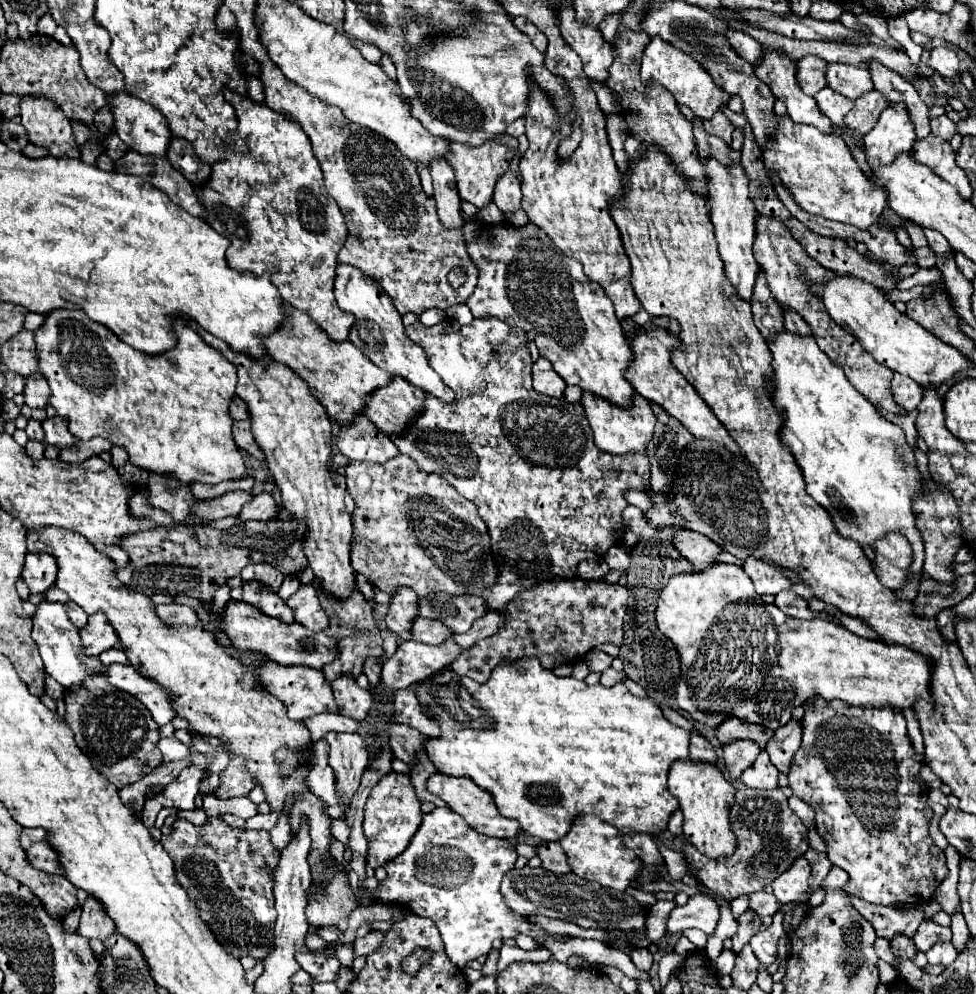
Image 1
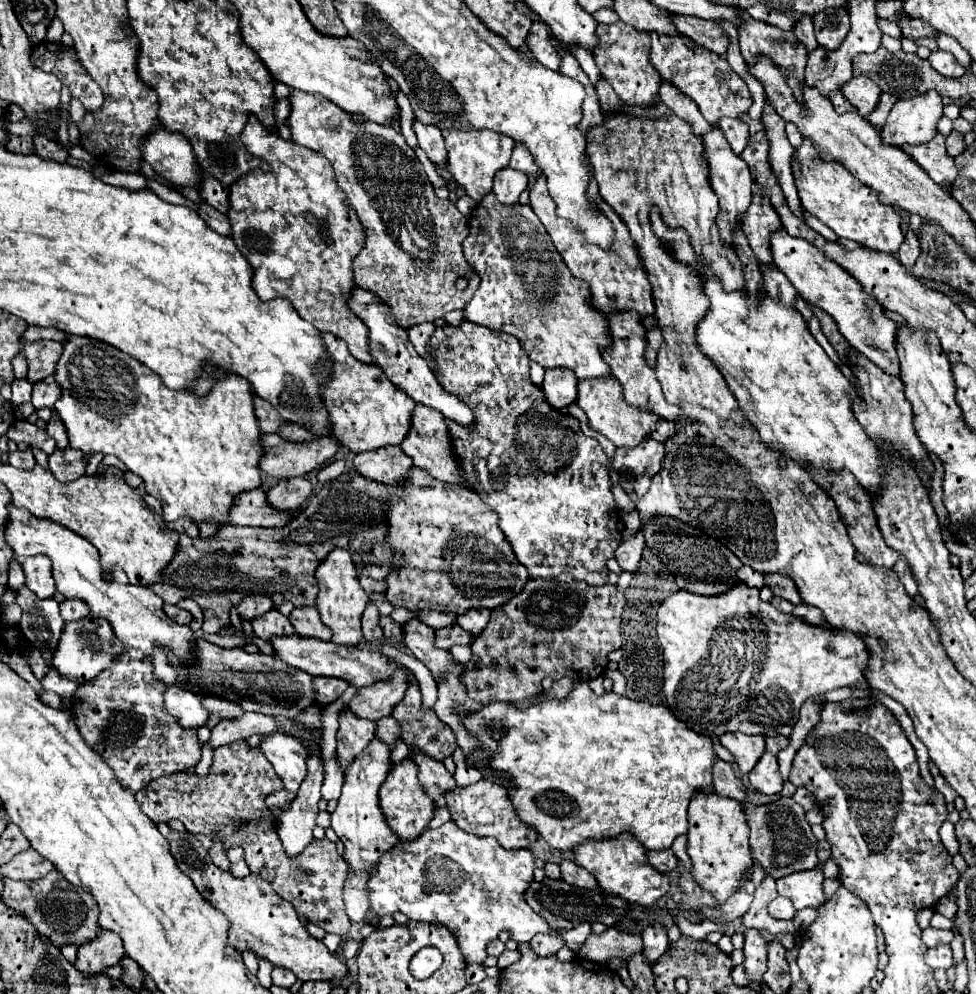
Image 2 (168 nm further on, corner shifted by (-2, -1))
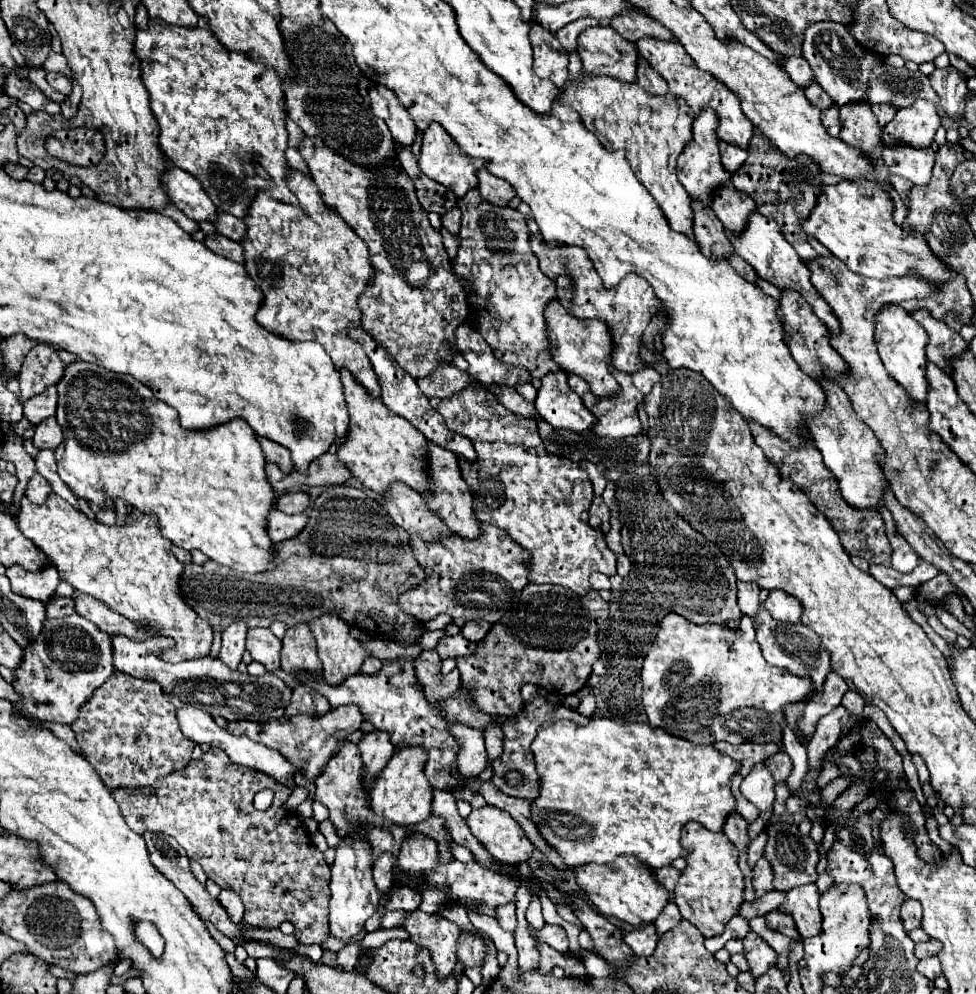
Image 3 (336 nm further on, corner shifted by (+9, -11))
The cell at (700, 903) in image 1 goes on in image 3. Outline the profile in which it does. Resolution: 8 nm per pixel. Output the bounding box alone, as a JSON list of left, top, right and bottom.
[739,890,785,920]

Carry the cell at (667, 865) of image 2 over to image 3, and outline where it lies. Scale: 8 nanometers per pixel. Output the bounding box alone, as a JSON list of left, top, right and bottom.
[655,866,681,892]

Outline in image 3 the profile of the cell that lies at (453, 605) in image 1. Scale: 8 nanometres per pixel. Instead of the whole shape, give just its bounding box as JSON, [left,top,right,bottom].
[461,622,491,642]

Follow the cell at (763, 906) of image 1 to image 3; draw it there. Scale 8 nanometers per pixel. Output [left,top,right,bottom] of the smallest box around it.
[765,910,799,940]

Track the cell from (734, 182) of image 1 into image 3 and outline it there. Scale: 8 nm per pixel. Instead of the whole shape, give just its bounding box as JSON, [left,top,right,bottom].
[677,106,731,204]

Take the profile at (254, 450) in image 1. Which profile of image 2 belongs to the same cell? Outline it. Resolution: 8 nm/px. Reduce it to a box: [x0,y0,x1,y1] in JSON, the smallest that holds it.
[260,434,338,478]

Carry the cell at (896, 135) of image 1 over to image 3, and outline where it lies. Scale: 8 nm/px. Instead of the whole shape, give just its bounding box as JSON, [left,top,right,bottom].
[883,100,941,148]

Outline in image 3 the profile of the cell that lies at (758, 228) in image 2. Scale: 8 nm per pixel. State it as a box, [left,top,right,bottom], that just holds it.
[711,182,755,234]

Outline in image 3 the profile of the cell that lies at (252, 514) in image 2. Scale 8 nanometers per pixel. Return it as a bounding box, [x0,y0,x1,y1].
[267,510,309,542]

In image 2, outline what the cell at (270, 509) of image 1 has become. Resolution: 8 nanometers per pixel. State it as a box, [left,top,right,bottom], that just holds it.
[268,478,312,512]

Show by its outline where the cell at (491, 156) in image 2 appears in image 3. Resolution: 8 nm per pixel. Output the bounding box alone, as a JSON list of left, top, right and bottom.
[419,122,483,196]

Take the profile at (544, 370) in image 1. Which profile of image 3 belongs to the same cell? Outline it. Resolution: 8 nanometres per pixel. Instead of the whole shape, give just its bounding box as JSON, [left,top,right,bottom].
[535,372,595,432]

